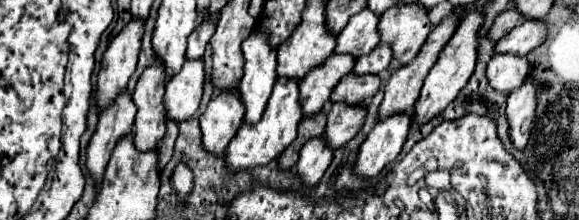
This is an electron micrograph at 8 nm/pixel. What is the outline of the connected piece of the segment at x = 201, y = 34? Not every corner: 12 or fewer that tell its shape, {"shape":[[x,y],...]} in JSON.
{"shape":[[204,22],[190,34],[186,60],[200,60],[214,26]]}

